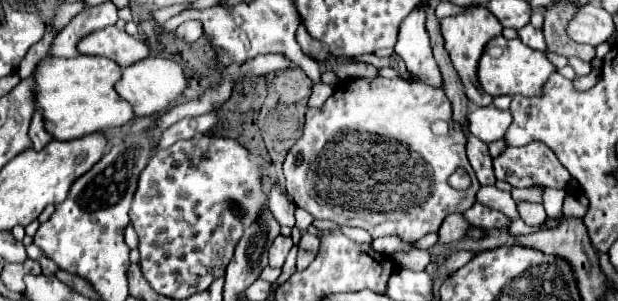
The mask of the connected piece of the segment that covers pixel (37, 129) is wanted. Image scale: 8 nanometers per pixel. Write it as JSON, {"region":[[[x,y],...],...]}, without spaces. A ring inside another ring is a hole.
{"region":[[[33,114],[31,118],[31,126],[29,126],[29,138],[33,142],[33,150],[41,150],[45,144],[49,144],[49,140],[53,136],[47,134],[47,130],[43,128],[43,122],[41,122],[41,114]]]}

